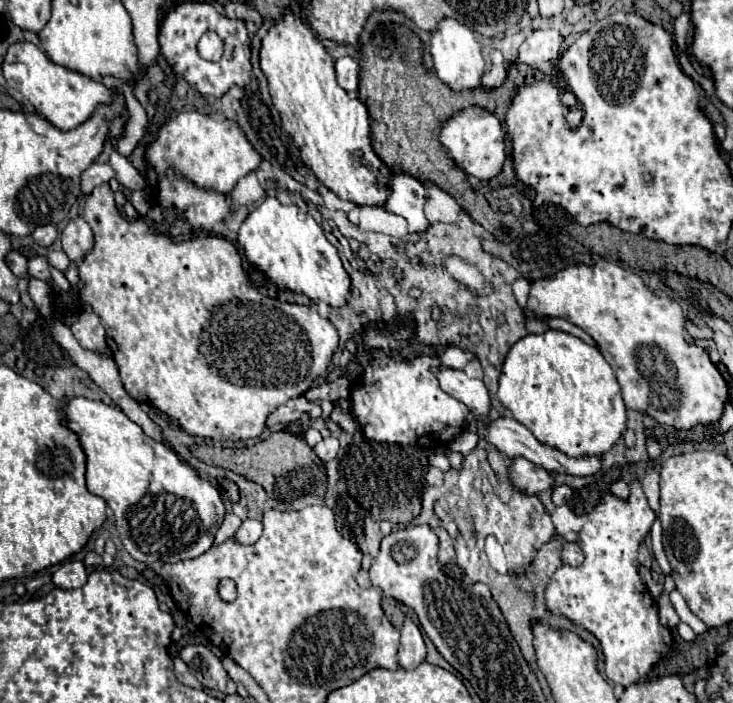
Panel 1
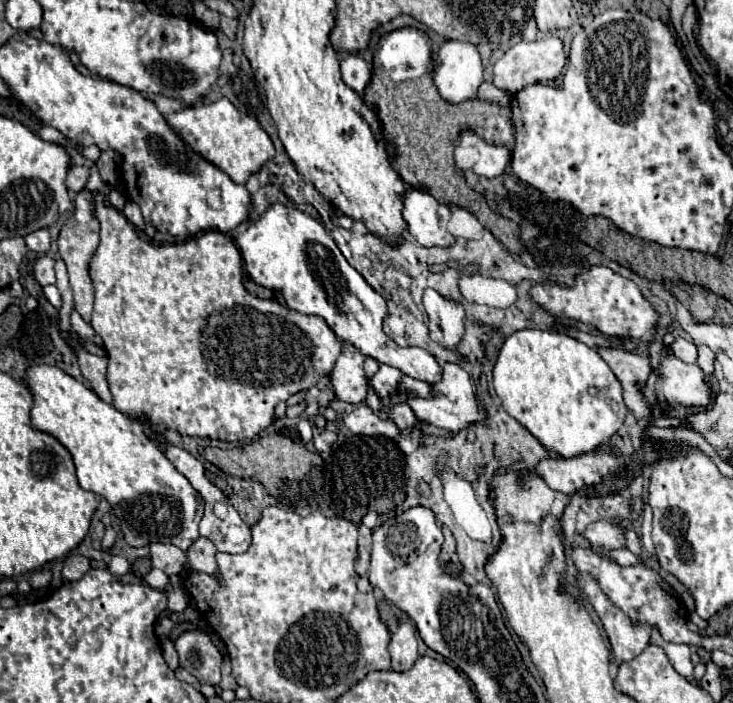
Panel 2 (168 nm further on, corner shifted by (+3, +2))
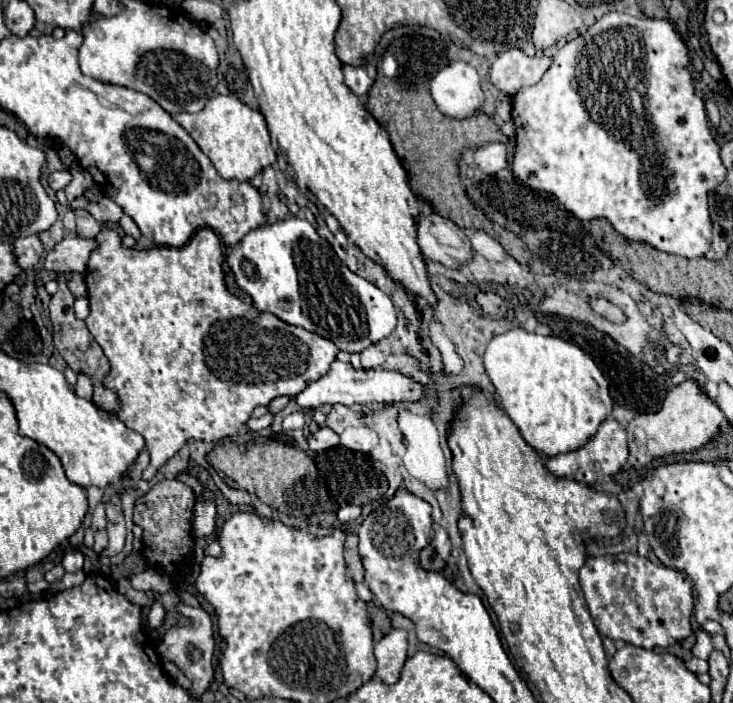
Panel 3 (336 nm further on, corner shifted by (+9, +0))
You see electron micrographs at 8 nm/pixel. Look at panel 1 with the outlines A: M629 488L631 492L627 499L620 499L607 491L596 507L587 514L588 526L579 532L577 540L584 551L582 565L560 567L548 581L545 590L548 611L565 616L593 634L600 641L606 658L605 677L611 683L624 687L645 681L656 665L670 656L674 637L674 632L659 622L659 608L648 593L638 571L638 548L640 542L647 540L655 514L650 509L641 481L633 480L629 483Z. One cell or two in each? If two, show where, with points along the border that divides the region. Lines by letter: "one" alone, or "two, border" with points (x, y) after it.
A: one

